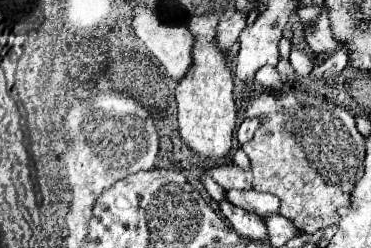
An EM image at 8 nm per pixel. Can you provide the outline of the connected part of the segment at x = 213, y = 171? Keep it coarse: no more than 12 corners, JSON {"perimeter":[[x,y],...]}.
{"perimeter":[[233,163],[209,167],[223,189],[251,189],[251,171]]}

